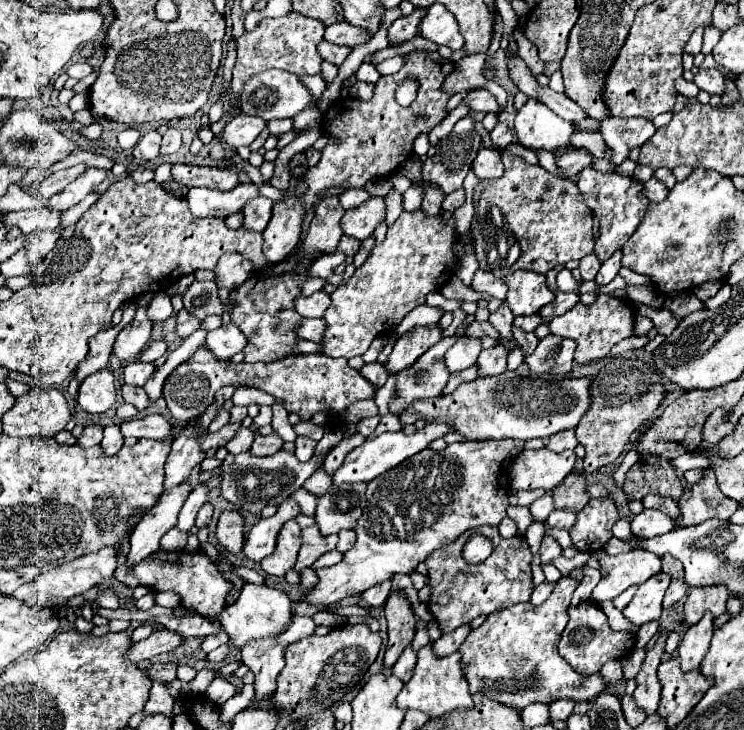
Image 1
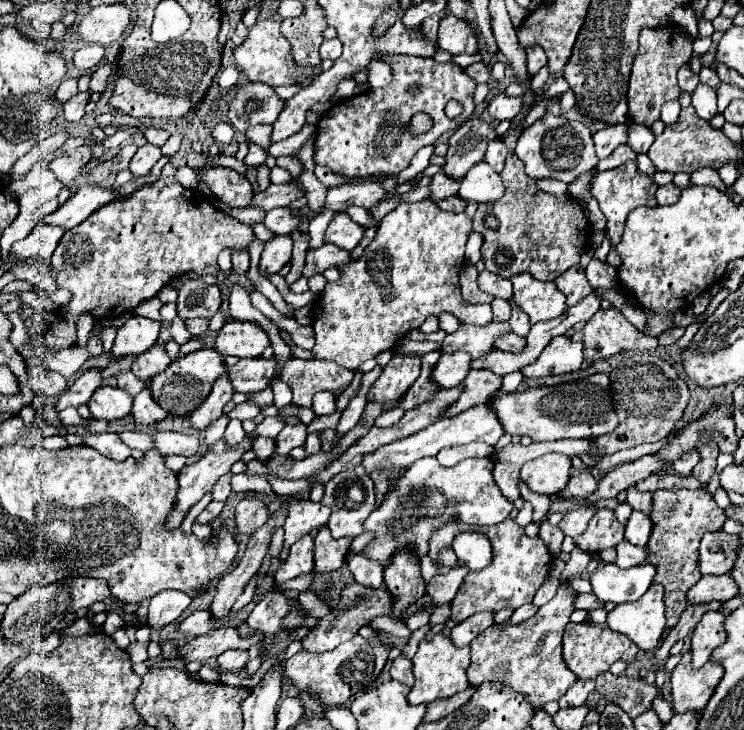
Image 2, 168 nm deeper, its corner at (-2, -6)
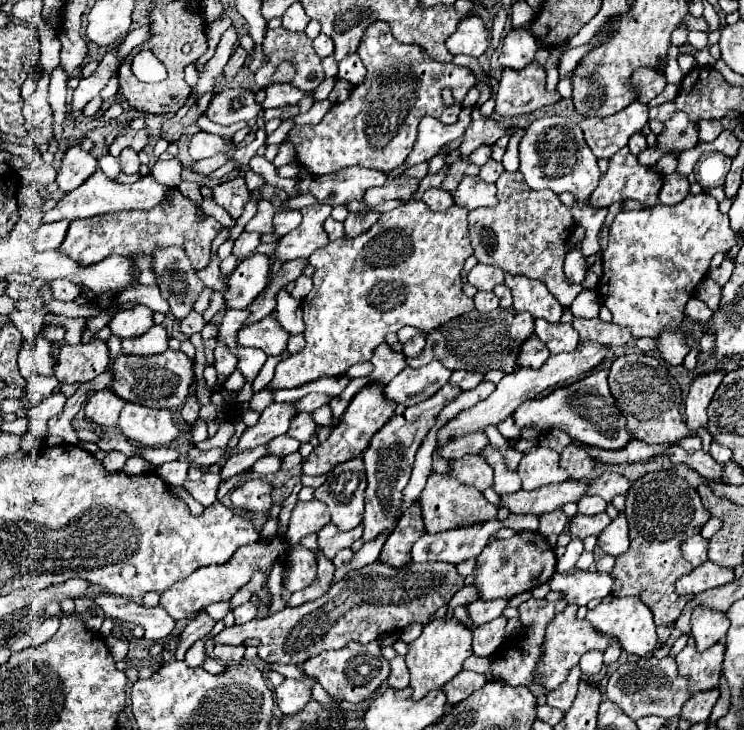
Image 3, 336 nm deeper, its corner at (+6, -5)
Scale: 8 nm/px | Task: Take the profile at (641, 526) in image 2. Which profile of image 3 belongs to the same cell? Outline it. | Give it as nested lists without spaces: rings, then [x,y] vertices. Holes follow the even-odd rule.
[[[620,513],[608,527],[606,531],[602,531],[598,535],[598,547],[616,557],[616,555],[622,555],[628,551],[630,547],[630,539],[628,539],[628,521],[624,517],[624,513]]]

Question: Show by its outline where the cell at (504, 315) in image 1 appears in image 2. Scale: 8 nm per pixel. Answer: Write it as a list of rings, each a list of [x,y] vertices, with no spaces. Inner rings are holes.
[[[494,298],[492,312],[494,312],[494,322],[508,322],[510,316],[512,316],[512,306],[510,306],[508,300]]]

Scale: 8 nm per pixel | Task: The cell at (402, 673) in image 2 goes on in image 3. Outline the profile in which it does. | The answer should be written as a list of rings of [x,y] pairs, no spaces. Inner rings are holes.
[[[394,657],[390,661],[390,677],[388,677],[388,687],[392,689],[404,689],[408,687],[408,671],[406,671],[406,663],[404,663],[404,657]]]

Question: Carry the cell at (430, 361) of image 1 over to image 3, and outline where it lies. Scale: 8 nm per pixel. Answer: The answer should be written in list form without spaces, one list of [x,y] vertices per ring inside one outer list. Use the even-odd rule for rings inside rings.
[[[418,333],[418,335],[414,335],[410,341],[406,341],[406,343],[404,343],[404,349],[402,349],[404,355],[406,355],[406,357],[416,357],[416,355],[420,355],[422,349],[424,349],[424,339],[426,339],[426,337]]]

